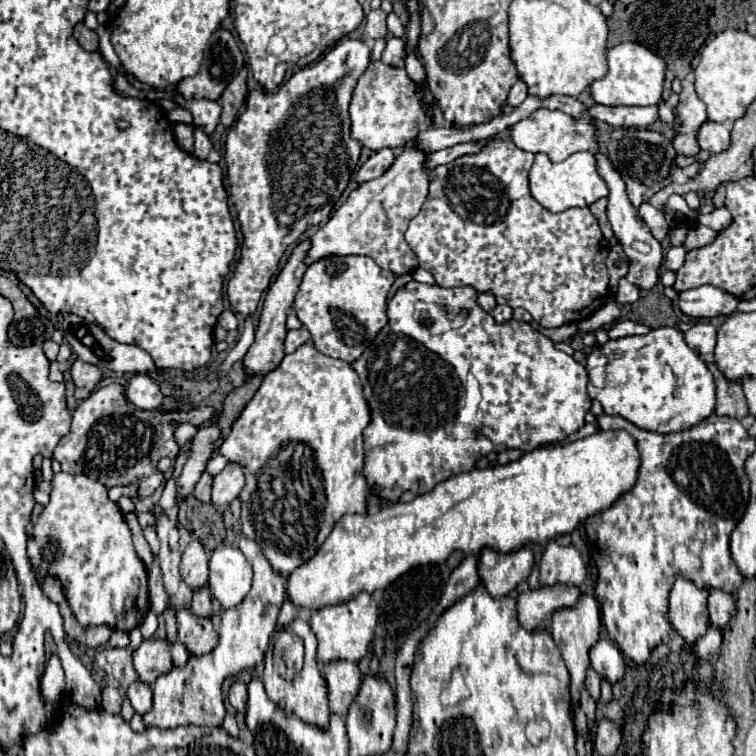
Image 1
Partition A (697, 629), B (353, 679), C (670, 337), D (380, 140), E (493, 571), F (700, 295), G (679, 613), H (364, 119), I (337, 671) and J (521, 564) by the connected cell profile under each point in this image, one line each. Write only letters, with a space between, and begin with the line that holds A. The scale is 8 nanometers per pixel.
A G
B I
C
D H
E J
F

